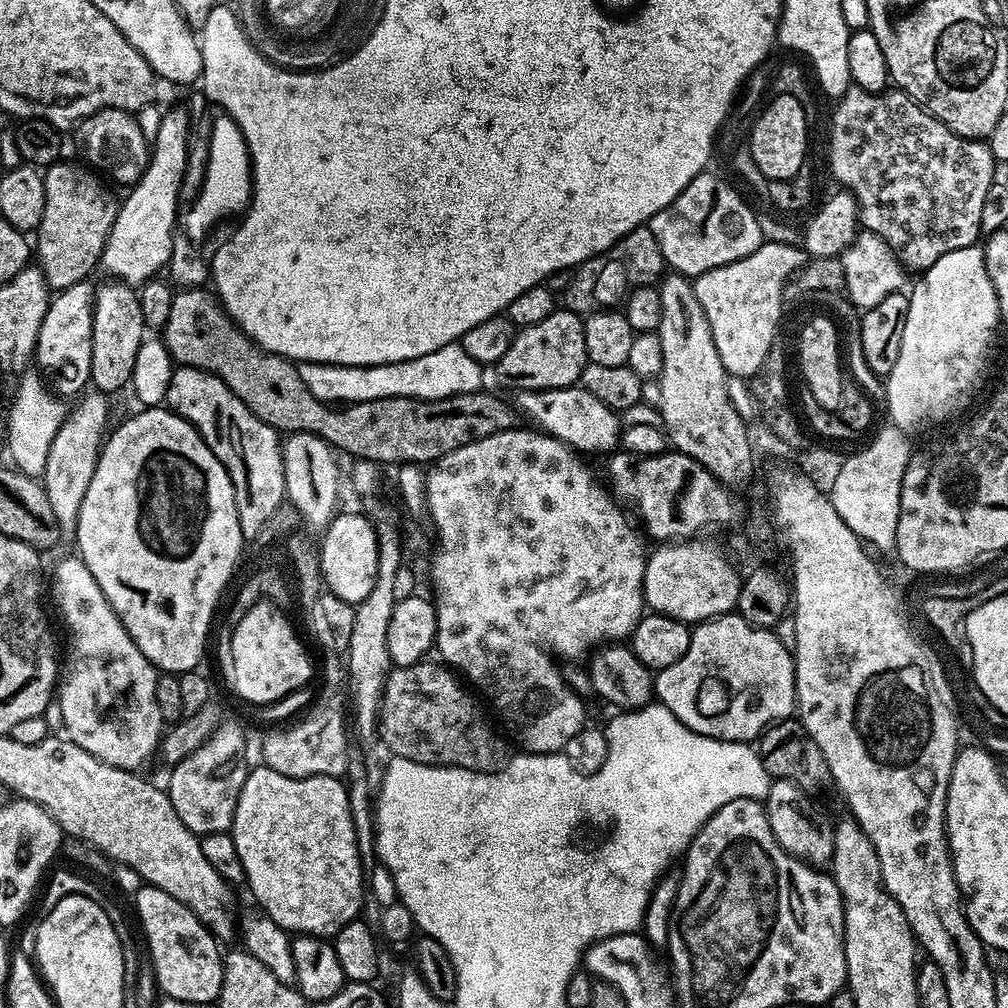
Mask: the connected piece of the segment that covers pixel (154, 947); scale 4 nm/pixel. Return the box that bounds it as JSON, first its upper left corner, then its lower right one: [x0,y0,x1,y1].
[134,886,224,1006]

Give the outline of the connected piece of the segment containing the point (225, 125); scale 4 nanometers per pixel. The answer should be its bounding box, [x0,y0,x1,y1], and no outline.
[182,114,252,243]

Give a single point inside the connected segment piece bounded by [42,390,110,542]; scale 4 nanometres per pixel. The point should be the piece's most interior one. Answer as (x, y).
(74, 454)

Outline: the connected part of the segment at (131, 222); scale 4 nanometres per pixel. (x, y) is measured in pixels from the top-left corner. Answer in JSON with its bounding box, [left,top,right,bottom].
[99,107,188,286]

